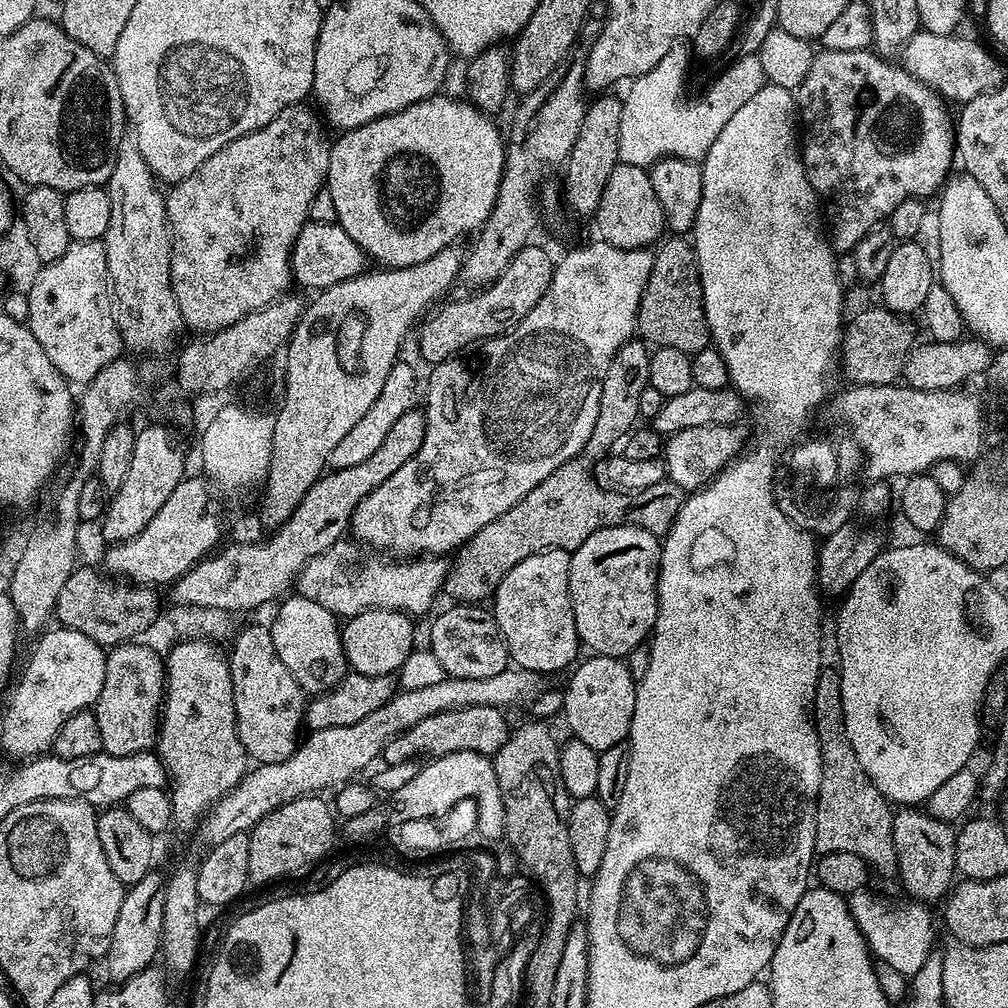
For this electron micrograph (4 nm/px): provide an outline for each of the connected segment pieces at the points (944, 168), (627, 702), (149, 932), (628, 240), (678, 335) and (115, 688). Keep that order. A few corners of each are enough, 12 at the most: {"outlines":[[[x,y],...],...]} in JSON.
{"outlines":[[[867,48],[795,93],[832,247],[957,159],[949,105]],[[623,659],[571,669],[562,719],[602,753],[628,740],[638,682]],[[165,877],[122,898],[106,963],[112,982],[161,955]],[[616,164],[594,221],[599,239],[648,248],[665,235],[647,171]],[[655,249],[636,326],[649,345],[710,344],[696,250]],[[139,642],[106,655],[94,711],[101,749],[149,751],[166,660]]]}

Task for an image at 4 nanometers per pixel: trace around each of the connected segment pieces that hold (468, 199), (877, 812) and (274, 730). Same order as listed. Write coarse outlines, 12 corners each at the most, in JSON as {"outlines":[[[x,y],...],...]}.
{"outlines":[[[437,94],[331,141],[336,223],[384,268],[484,227],[506,140]],[[821,667],[816,852],[896,872],[893,805],[846,738],[842,682]],[[271,627],[231,641],[238,738],[256,764],[302,739],[306,693]]]}

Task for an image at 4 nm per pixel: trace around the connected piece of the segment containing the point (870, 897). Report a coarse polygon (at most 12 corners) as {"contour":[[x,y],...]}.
{"contour":[[849,893],[873,957],[910,978],[933,952],[921,901]]}

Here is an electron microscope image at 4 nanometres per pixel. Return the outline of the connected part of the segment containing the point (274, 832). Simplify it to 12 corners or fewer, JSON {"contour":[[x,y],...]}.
{"contour":[[319,795],[278,806],[248,833],[255,884],[300,878],[333,851]]}

